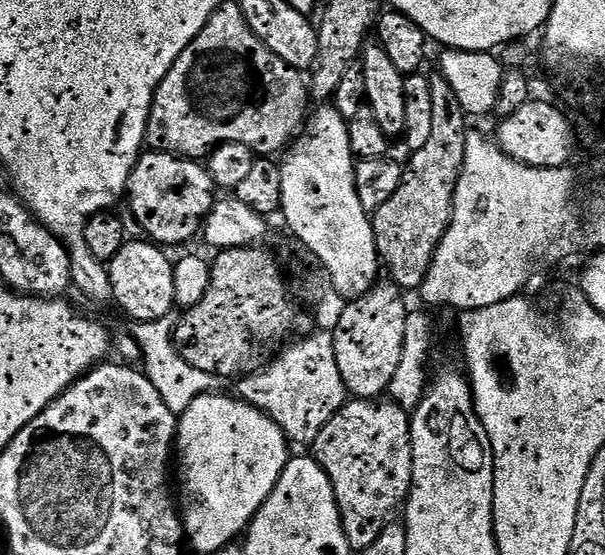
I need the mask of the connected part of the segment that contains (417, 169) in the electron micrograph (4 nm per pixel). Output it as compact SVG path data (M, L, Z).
M441 73L429 76L432 89L432 137L409 157L410 167L403 170L402 180L384 205L372 213L376 249L381 266L402 289L421 288L428 277L436 249L450 228L454 212L454 194L464 169L464 149L468 116L456 98L452 85Z

